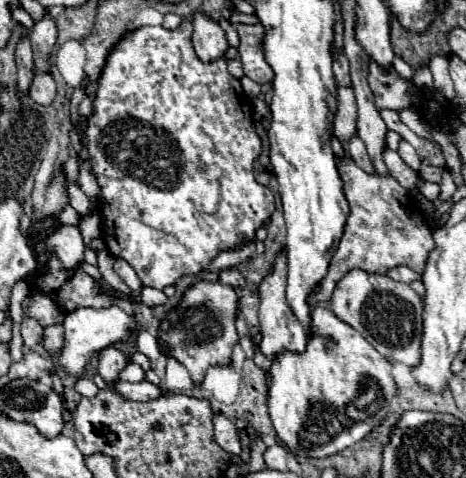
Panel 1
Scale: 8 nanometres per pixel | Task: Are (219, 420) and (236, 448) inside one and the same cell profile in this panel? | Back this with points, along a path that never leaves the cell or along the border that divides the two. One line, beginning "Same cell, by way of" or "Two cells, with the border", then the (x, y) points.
Same cell, by way of (232, 442)

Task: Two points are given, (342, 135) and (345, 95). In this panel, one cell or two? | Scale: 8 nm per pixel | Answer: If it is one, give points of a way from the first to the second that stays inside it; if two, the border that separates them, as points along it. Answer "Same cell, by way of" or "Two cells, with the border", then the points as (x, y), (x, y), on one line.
Same cell, by way of (346, 115)

